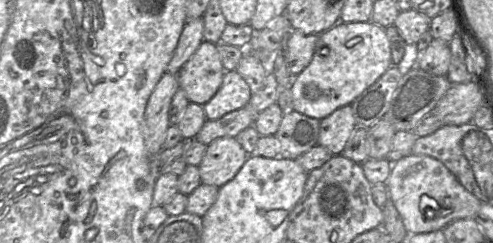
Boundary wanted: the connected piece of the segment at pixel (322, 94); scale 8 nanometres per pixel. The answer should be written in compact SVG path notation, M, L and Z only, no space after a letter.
M372 21L338 22L318 36L309 65L292 81L291 109L321 120L351 103L392 65L390 41L384 27Z

